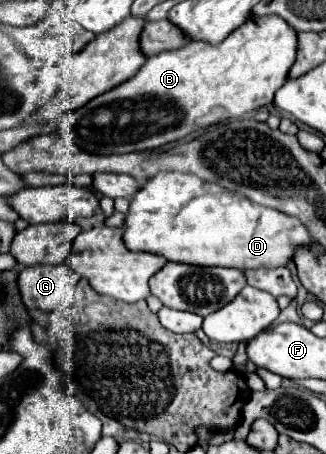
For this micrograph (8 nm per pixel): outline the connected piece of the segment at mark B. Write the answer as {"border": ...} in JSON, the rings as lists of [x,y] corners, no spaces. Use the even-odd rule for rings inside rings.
{"border":[[[251,16],[243,26],[231,32],[219,44],[189,42],[173,52],[159,52],[143,64],[143,68],[119,84],[117,88],[97,96],[87,106],[65,114],[55,132],[63,138],[73,140],[81,150],[91,154],[125,154],[139,150],[153,150],[163,144],[181,140],[191,132],[207,130],[209,126],[239,118],[247,112],[259,110],[273,102],[275,92],[285,84],[287,72],[291,70],[297,54],[297,30],[293,30],[281,16]]]}

